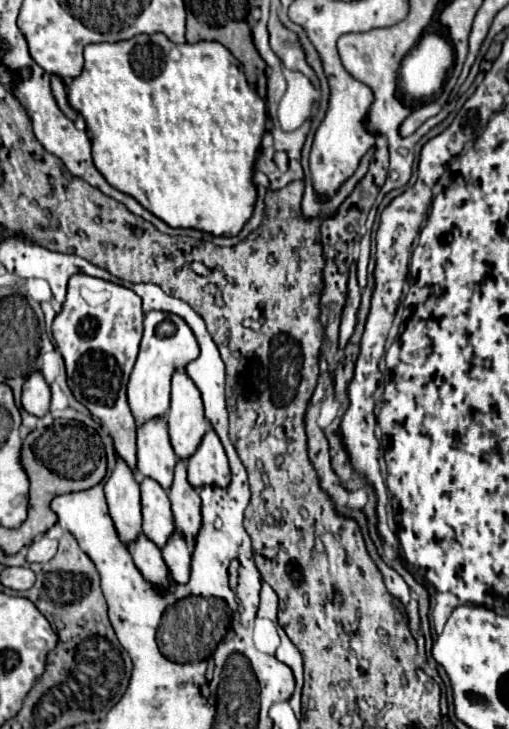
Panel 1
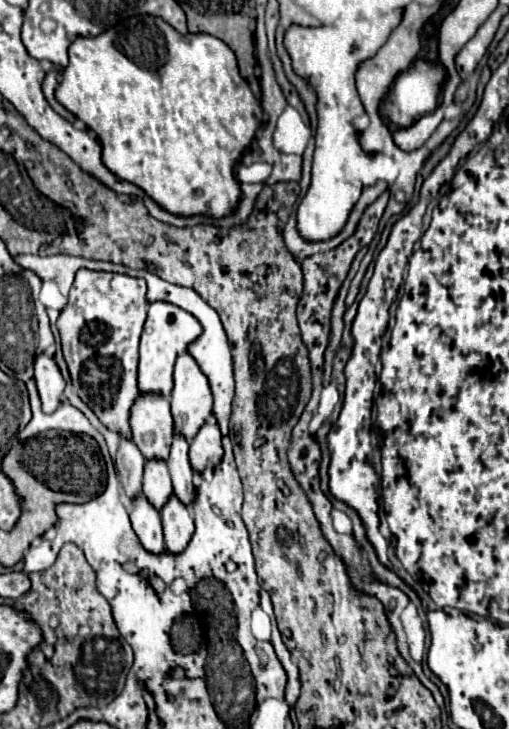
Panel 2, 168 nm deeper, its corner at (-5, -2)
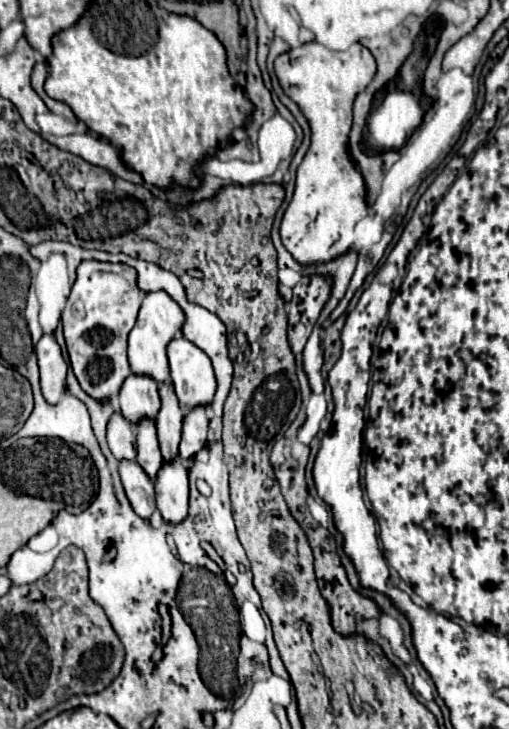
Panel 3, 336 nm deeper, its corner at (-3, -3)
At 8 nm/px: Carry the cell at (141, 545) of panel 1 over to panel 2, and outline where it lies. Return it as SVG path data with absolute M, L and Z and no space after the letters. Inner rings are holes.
M144 496L136 498L136 502L130 510L130 522L146 552L156 554L156 556L164 554L166 546L164 546L164 538L162 538L160 514L156 510L152 510L150 502Z

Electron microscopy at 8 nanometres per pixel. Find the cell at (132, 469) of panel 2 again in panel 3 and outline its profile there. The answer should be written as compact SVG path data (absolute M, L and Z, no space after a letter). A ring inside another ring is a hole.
M120 411L108 419L108 447L116 459L134 459L136 455L134 429Z

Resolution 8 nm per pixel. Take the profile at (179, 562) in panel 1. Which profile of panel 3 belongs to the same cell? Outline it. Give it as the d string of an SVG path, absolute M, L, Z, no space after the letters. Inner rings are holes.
M180 457L164 461L156 475L156 503L162 517L170 523L180 523L188 511L188 471L180 463Z

